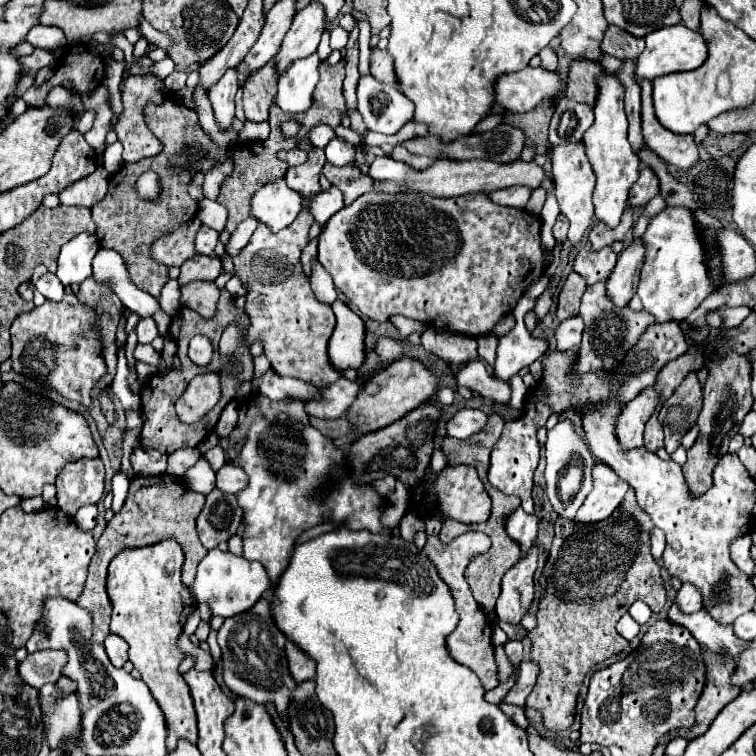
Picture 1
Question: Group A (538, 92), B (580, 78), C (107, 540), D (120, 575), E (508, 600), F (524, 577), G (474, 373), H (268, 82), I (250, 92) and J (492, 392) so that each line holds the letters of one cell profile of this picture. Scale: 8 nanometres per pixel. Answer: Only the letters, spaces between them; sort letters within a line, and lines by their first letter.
A
B
C
D
E F
G J
H I

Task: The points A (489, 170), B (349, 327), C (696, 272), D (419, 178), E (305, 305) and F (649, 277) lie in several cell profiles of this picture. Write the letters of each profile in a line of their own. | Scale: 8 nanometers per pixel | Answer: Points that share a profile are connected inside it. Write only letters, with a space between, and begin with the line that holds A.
A D
B
C F
E

